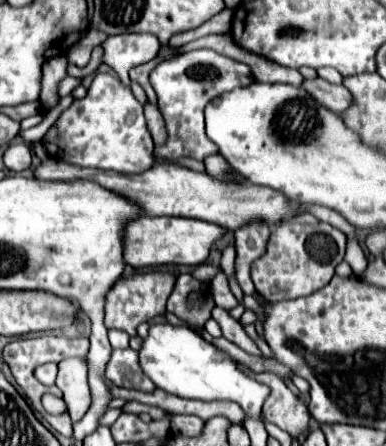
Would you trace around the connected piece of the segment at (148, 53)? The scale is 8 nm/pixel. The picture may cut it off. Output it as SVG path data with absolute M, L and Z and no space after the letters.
M119 34L109 36L103 48L105 48L105 64L109 64L122 83L130 87L129 70L133 66L153 60L161 50L161 44L153 34Z

